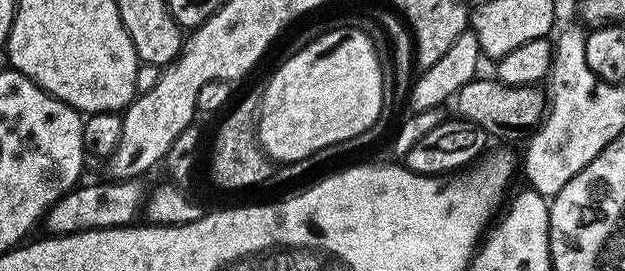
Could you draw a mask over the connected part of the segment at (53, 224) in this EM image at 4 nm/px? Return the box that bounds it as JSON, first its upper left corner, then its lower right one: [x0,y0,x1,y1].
[43,177,147,237]

